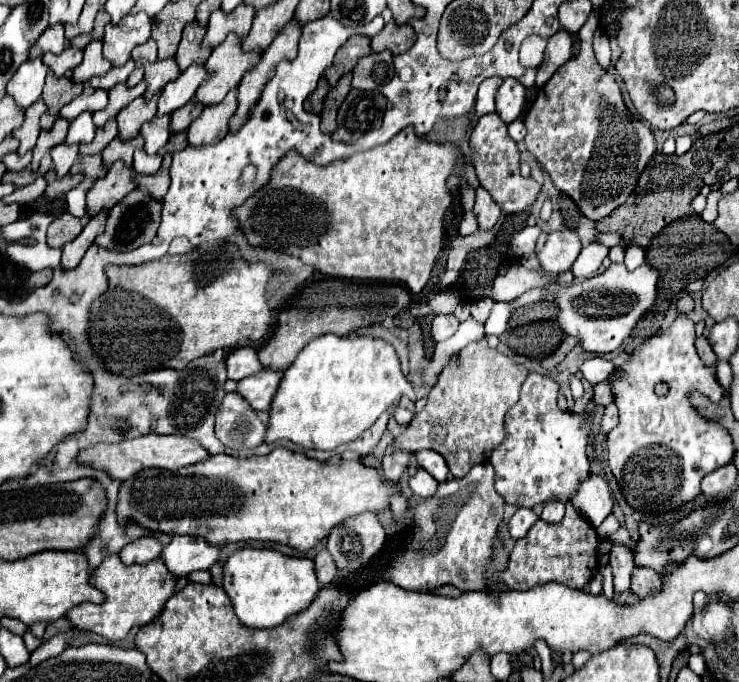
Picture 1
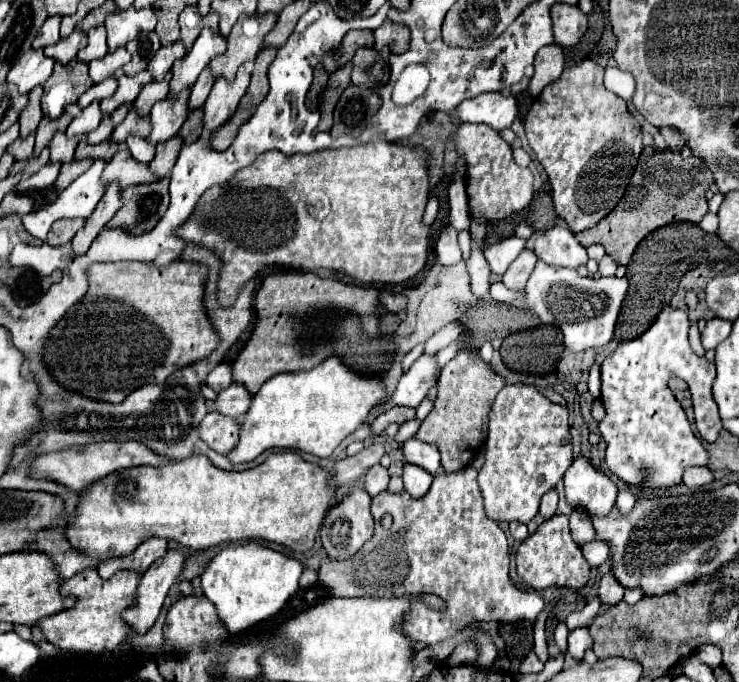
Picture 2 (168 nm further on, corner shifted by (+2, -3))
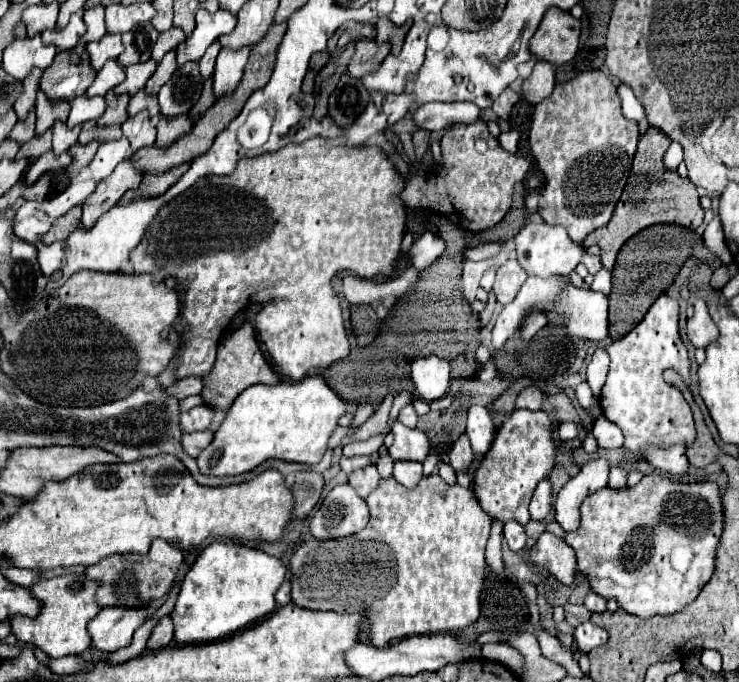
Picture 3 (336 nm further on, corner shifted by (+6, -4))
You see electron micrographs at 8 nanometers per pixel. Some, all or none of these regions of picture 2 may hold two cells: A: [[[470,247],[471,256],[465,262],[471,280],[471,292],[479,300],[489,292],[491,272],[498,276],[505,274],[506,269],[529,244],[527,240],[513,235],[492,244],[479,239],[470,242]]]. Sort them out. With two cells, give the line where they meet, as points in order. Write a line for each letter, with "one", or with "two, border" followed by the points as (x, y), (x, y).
A: two, border (476, 241), (479, 251), (491, 271)

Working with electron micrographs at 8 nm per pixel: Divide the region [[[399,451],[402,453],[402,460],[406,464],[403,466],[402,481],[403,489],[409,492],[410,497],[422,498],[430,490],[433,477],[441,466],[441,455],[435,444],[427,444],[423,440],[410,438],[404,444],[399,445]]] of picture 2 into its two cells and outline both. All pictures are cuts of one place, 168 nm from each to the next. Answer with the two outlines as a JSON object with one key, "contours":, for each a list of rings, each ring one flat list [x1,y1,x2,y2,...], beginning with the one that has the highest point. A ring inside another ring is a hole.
{"contours":[[[413,437,400,444,399,451,403,462,420,466,433,476,441,466,441,455,435,444,427,444]],[[404,464,402,473,403,489,409,492,410,497,422,498,430,490,433,475,414,464]]]}

